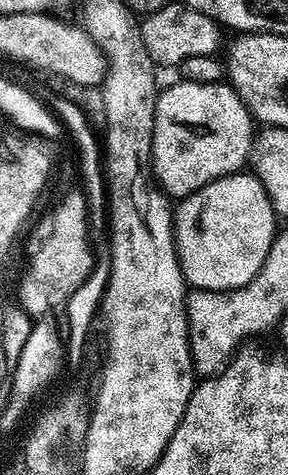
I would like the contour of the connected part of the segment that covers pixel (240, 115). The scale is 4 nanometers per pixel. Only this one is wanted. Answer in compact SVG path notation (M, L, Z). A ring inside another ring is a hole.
M178 80L173 86L168 86L159 91L156 95L156 115L154 116L154 128L152 129L152 160L151 169L156 169L156 178L164 185L164 190L168 194L173 194L176 200L187 198L195 190L202 188L204 185L210 184L212 181L218 180L220 177L226 177L227 174L239 174L249 165L252 148L254 145L254 119L251 110L240 99L239 94L232 89L231 85L225 84L223 81L214 83L190 82Z

